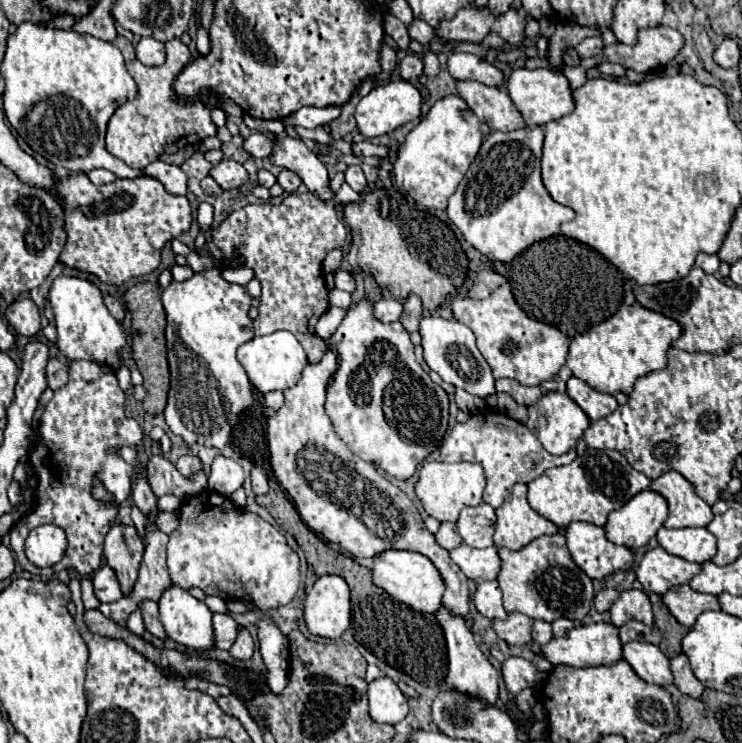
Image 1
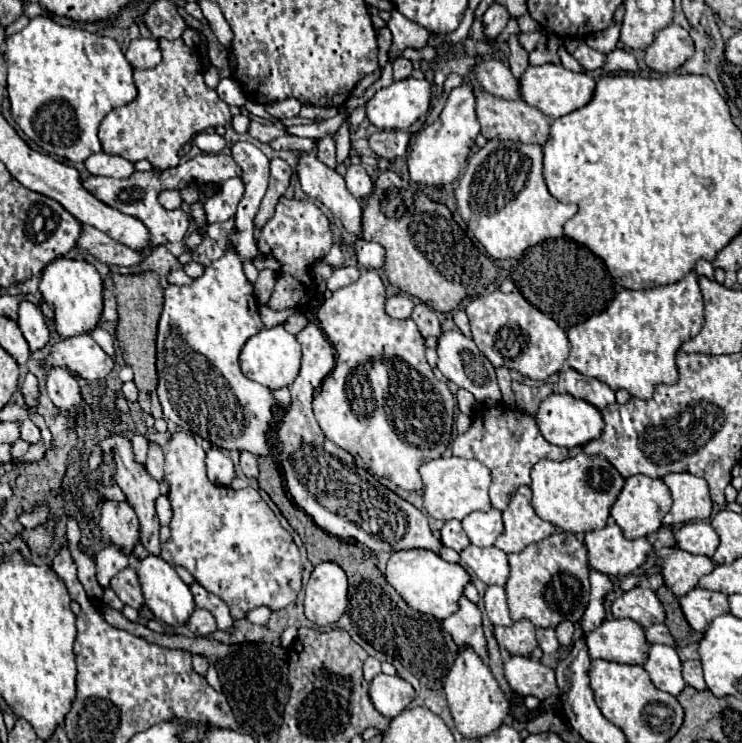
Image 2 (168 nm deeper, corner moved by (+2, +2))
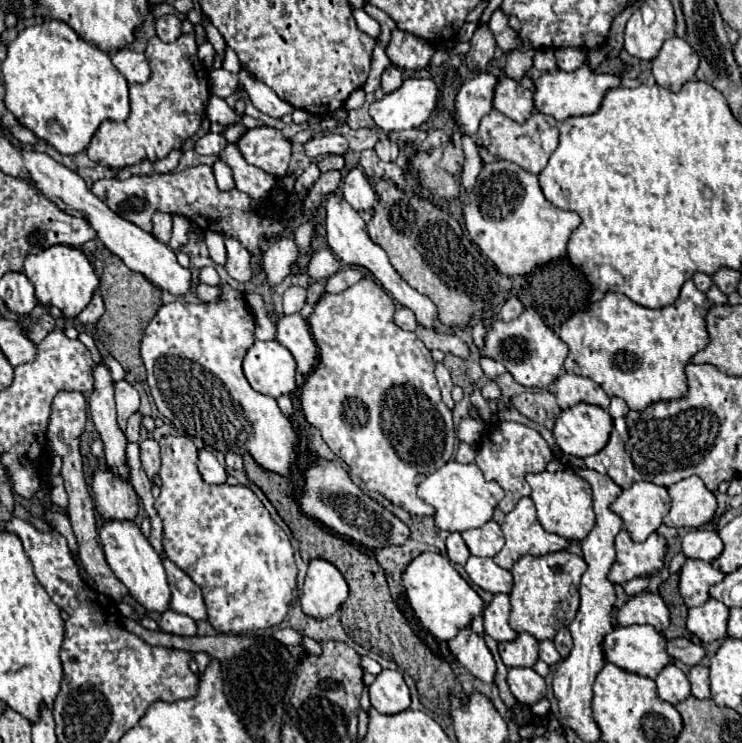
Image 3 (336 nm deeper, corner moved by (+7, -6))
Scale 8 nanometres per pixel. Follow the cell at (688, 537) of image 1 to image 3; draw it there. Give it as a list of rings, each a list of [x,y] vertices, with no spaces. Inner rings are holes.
[[[691,530],[683,536],[681,552],[687,558],[713,562],[723,552],[723,542],[717,536],[717,530]]]

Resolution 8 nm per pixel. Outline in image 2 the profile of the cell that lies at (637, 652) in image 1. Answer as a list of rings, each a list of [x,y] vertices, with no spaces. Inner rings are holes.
[[[652,644],[644,670],[650,674],[650,680],[656,688],[672,696],[678,696],[686,686],[682,678],[682,662],[678,658],[676,648]]]

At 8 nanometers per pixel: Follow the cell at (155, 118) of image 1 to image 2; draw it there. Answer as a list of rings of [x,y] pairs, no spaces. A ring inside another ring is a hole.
[[[160,38],[158,44],[162,50],[162,62],[150,70],[134,70],[134,84],[138,88],[136,100],[128,106],[114,108],[102,120],[98,138],[106,154],[118,154],[130,162],[148,160],[160,170],[166,170],[178,166],[178,152],[186,142],[208,128],[228,128],[232,114],[216,90],[204,84],[200,56],[194,48],[188,48],[182,38]]]

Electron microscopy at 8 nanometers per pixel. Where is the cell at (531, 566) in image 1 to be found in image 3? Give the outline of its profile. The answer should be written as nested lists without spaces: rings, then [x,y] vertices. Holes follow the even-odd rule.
[[[567,550],[545,556],[523,556],[509,570],[513,574],[509,626],[515,632],[529,632],[537,640],[553,640],[561,628],[569,628],[579,610],[579,580],[587,570],[581,556]]]

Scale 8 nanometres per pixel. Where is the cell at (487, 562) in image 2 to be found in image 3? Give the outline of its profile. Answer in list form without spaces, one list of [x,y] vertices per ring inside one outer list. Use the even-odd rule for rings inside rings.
[[[471,556],[465,564],[465,572],[469,574],[471,582],[483,588],[485,592],[509,594],[513,588],[513,576],[509,570],[497,566],[491,558],[479,558]]]

